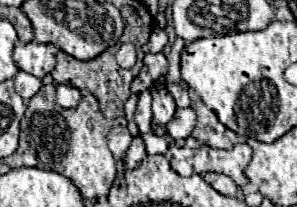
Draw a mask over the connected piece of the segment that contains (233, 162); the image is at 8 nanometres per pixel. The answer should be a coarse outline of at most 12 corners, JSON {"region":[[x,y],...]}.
{"region":[[170,144],[164,154],[180,176],[222,172],[248,182],[248,144],[232,150]]}

